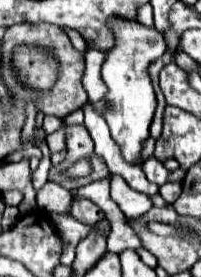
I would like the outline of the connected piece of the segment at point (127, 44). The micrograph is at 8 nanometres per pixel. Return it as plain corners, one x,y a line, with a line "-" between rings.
109,17
107,25
115,37
113,47
107,51
105,61
101,65
101,77
109,91
101,101
93,103
93,109
105,117
111,129
111,137
119,143
125,161
135,165
141,153
141,145
149,137
149,125
157,105
147,67
165,53
167,45
164,36
155,27
147,27
139,21

